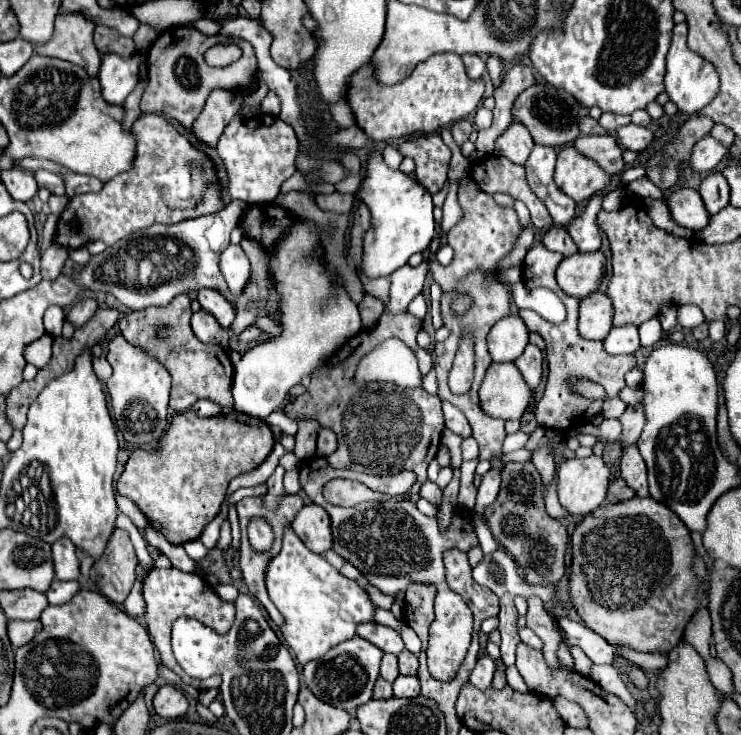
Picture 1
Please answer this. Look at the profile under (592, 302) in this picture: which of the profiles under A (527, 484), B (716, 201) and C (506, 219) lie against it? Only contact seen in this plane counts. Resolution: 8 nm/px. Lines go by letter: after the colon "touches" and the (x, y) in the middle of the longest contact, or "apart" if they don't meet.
A: apart
B: apart
C: apart

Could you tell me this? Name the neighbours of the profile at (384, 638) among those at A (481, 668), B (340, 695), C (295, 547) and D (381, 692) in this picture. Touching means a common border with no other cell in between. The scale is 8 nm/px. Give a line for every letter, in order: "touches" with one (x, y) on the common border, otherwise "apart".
A: apart
B: touches (370, 642)
C: touches (361, 622)
D: apart

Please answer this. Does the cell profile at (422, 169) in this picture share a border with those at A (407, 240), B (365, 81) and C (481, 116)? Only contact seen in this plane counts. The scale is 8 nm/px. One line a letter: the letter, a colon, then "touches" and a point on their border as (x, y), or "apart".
A: touches (423, 186)
B: touches (421, 134)
C: apart

